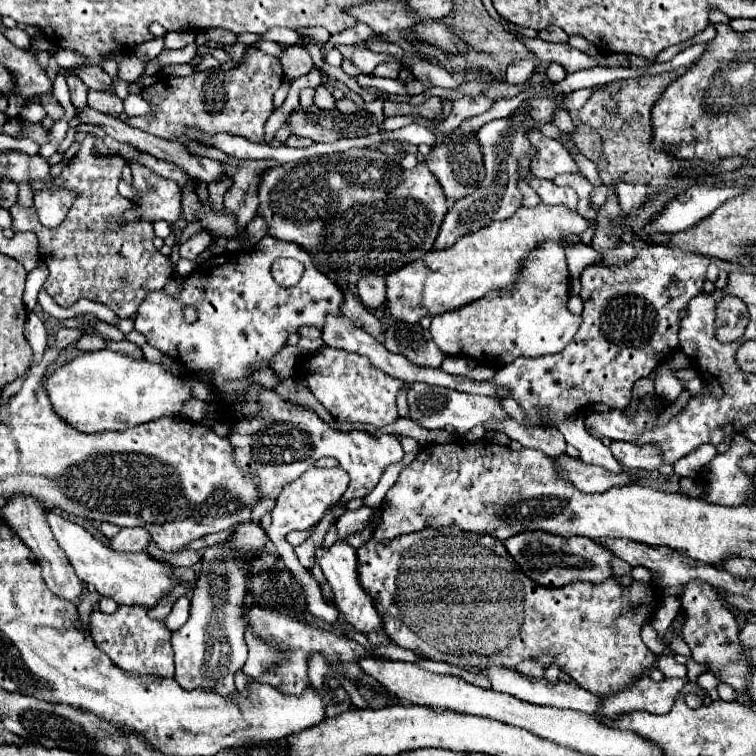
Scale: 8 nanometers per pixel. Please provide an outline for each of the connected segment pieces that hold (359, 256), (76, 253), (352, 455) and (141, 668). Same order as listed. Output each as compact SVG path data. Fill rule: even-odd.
M350 148L342 154L324 154L268 168L260 176L258 198L258 216L266 220L268 236L306 248L318 264L354 286L364 276L388 276L426 256L448 212L444 190L424 162L412 170L404 170L400 164L384 160L382 152L370 148Z
M90 138L90 142L82 142L78 154L72 158L72 164L60 174L60 180L64 180L68 188L76 188L76 192L80 192L64 222L58 228L46 228L40 224L34 206L22 208L14 204L10 208L14 218L12 230L36 232L40 242L40 256L50 270L44 288L56 304L68 308L80 298L90 298L94 302L112 304L112 310L118 314L118 318L130 318L136 314L140 302L150 292L164 288L174 268L168 256L164 256L152 244L152 224L146 220L124 224L122 212L130 202L120 196L116 186L126 160L120 160L120 156L96 158L92 154L92 140L94 138ZM116 224L122 226L116 228Z
M256 382L248 384L242 394L236 394L232 398L218 392L216 406L222 412L222 420L224 416L228 418L232 458L246 476L258 480L260 498L276 500L284 484L294 482L298 474L308 470L316 460L334 456L350 474L350 486L340 500L342 504L346 504L352 498L366 498L378 484L386 466L402 460L404 456L402 444L396 434L368 434L364 430L342 432L334 426L338 424L336 418L332 418L332 422L324 422L314 410L286 402L272 388Z
M118 606L114 614L92 612L88 632L94 644L122 670L134 674L152 674L160 678L174 678L174 652L172 652L172 630L166 628L164 620L148 616L144 606Z

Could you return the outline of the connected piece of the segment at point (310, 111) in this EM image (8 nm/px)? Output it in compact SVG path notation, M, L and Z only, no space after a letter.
M298 106L284 120L284 126L296 134L310 138L314 142L336 142L338 138L354 138L354 136L370 136L376 134L378 120L370 112L360 112L356 116L344 116L338 110L328 112L316 106L302 108Z

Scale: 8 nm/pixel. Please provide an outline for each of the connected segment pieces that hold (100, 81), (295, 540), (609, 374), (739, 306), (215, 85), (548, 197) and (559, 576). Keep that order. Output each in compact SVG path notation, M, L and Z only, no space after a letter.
M82 66L76 68L76 74L80 74L84 84L88 84L92 90L112 90L112 78L100 66Z
M314 526L303 531L292 531L286 536L286 540L289 544L291 544L293 547L296 547L300 545L302 542L312 534L314 531Z
M656 244L648 252L640 252L632 264L608 272L604 268L588 266L580 280L580 296L584 300L582 324L574 340L558 354L538 356L538 358L518 358L496 370L492 380L478 382L466 376L452 376L440 368L420 368L400 354L392 354L380 344L372 334L356 328L348 318L328 316L322 340L332 348L346 352L356 352L368 356L368 360L382 372L400 378L408 384L426 382L444 388L452 388L466 394L498 396L500 388L508 390L526 414L528 424L542 426L540 408L548 406L550 426L560 424L576 414L576 410L588 404L606 404L610 408L624 410L632 398L632 384L648 376L658 362L664 362L672 350L678 348L678 326L680 316L688 302L702 292L706 282L706 268L710 264L708 256L698 252L686 252L682 248L672 248Z
M726 295L718 304L718 316L715 320L716 338L722 342L738 340L744 334L748 324L748 310L742 300Z
M246 46L244 60L234 68L216 70L208 76L206 72L194 70L190 76L168 78L168 86L152 84L144 88L144 98L150 102L154 114L132 118L132 126L168 140L186 136L184 126L198 126L210 134L228 132L260 142L264 138L264 124L274 112L272 96L282 80L284 72L278 58L264 54L256 46Z
M530 172L524 176L524 180L540 196L544 204L568 204L568 208L576 208L576 192L572 186L556 186L552 180L538 178Z
M524 532L522 536L512 536L512 540L506 540L504 546L516 560L520 570L530 580L544 588L560 588L576 580L600 584L614 576L612 572L612 560L616 558L614 552L580 536L572 540L560 540L560 536L548 536L544 532Z

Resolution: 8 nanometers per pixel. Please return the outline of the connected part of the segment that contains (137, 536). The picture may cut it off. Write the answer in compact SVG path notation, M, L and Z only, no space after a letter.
M120 528L120 532L110 540L110 548L118 552L142 552L150 544L152 536L144 528Z

